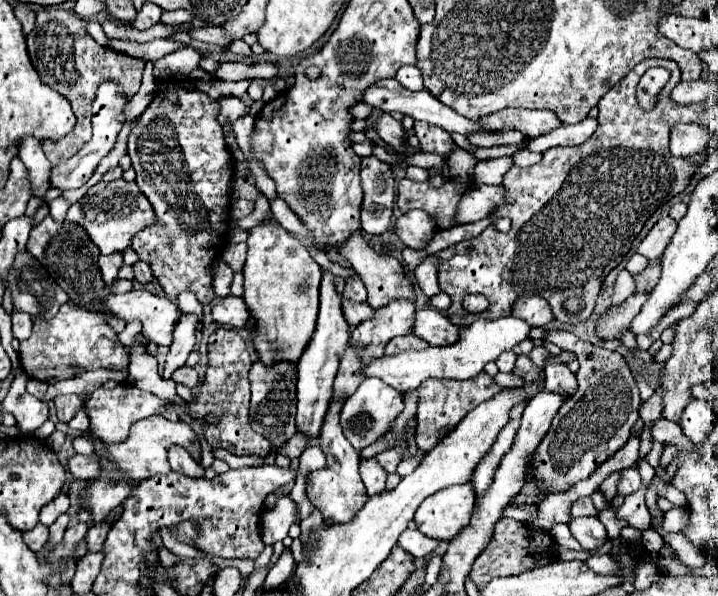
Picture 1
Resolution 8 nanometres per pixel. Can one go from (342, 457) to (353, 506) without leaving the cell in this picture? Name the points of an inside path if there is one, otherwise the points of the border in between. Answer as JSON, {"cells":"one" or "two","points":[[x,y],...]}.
{"cells":"one","points":[[347,482]]}

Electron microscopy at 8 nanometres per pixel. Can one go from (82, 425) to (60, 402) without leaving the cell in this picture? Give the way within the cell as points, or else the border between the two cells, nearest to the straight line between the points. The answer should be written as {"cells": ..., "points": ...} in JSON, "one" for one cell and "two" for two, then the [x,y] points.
{"cells":"two","points":[[69,424],[69,421],[71,421],[71,419],[73,419],[73,417],[82,408],[84,408]]}

